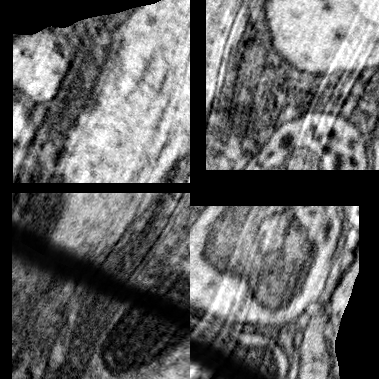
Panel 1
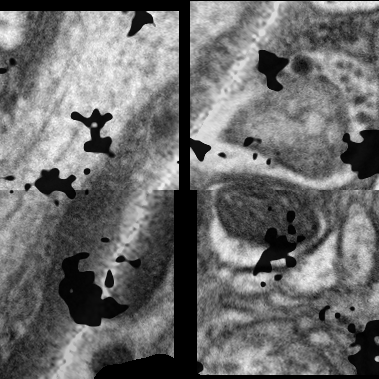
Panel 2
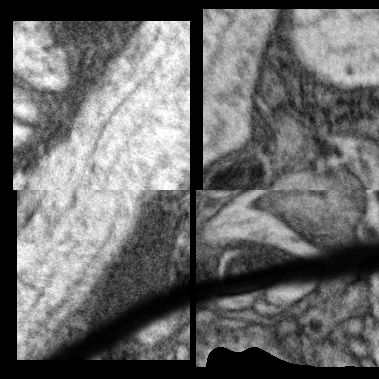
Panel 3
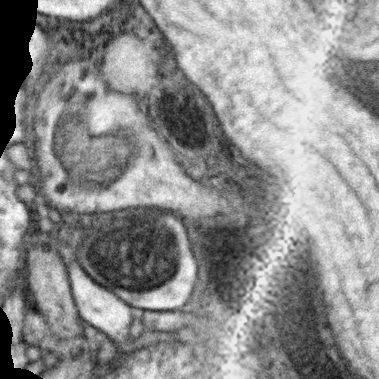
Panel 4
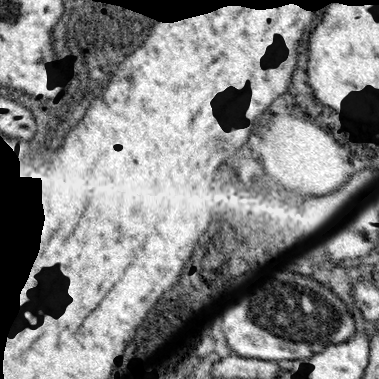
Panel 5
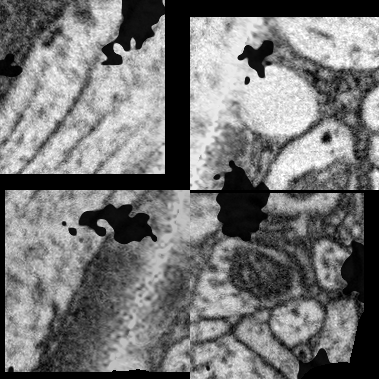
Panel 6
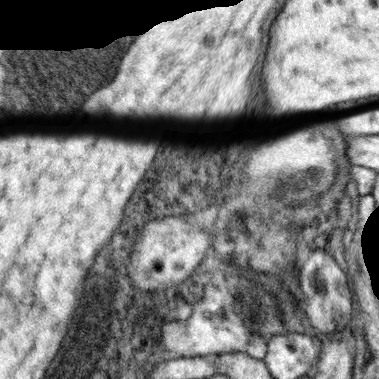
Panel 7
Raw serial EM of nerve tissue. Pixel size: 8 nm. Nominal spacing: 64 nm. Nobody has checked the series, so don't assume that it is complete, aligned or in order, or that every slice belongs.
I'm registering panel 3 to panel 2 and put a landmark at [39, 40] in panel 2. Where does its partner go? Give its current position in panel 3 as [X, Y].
[89, 86]

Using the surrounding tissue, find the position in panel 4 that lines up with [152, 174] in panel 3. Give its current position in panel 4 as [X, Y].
[258, 111]

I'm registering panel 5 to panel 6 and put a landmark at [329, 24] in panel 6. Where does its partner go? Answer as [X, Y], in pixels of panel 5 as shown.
[348, 74]

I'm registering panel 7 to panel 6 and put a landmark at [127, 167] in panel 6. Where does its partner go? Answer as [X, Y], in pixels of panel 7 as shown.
[139, 174]

